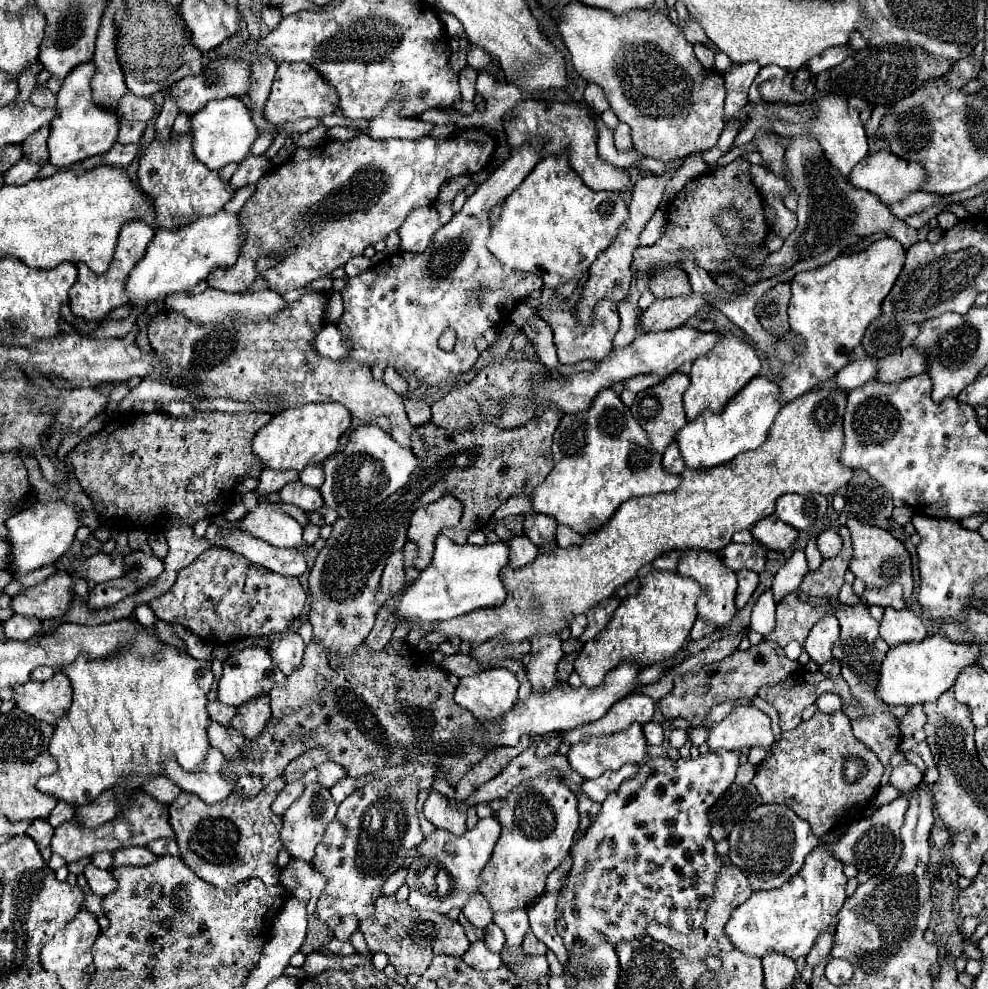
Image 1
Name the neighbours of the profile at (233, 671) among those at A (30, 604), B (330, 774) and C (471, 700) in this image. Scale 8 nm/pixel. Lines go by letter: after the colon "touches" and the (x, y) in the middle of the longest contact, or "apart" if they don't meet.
A: apart
B: apart
C: apart

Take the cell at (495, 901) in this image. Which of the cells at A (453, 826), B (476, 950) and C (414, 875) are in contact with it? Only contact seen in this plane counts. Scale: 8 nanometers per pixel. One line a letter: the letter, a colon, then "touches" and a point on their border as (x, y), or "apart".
A: apart
B: apart
C: touches (492, 851)

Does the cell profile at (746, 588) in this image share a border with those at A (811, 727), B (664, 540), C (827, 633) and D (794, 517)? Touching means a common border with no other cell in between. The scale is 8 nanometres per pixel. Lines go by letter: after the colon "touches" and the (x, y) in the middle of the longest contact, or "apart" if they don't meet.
A: apart
B: apart
C: apart
D: apart

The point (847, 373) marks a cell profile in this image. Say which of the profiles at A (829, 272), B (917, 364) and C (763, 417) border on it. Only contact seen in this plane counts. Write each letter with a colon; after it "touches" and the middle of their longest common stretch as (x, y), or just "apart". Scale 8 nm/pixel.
A: touches (840, 369)
B: touches (876, 368)
C: apart

